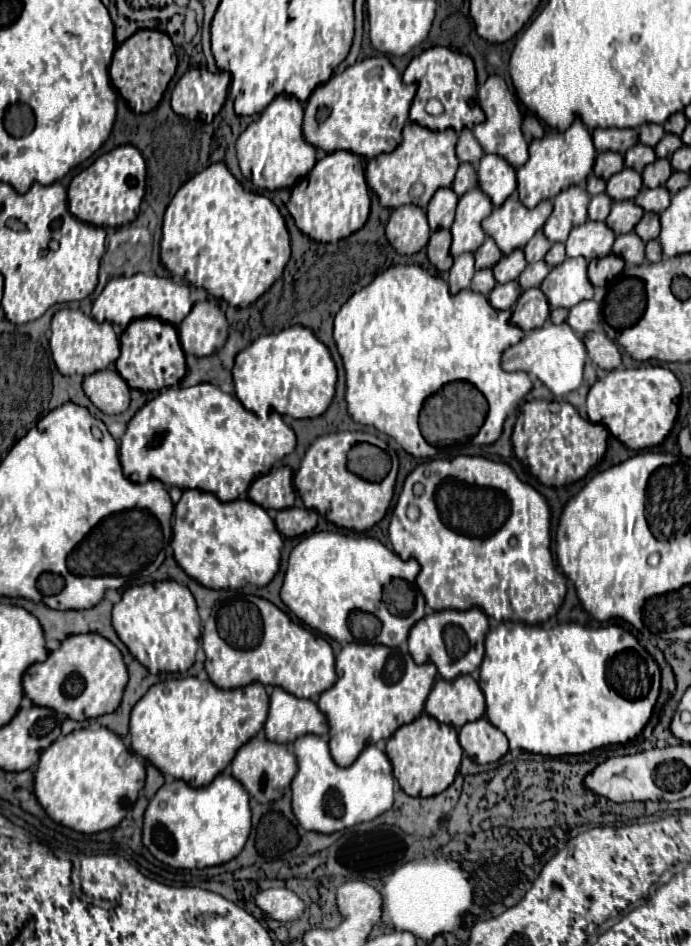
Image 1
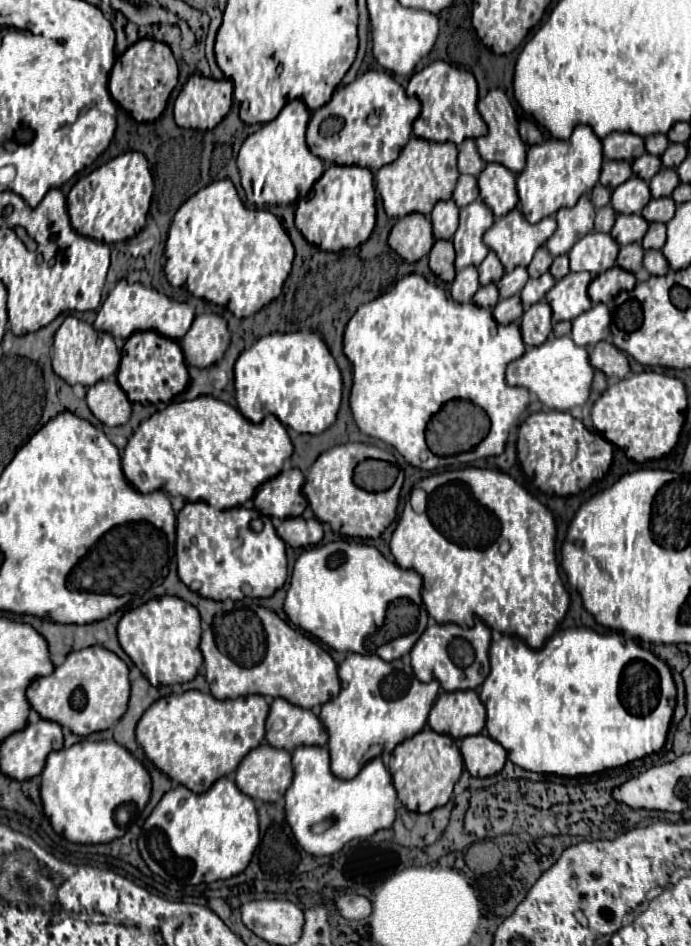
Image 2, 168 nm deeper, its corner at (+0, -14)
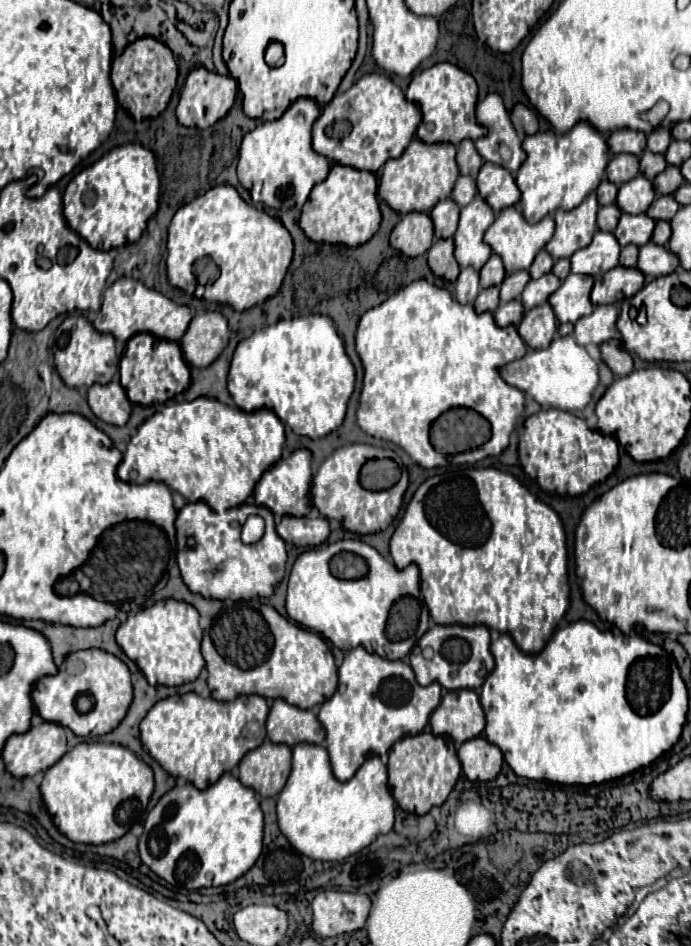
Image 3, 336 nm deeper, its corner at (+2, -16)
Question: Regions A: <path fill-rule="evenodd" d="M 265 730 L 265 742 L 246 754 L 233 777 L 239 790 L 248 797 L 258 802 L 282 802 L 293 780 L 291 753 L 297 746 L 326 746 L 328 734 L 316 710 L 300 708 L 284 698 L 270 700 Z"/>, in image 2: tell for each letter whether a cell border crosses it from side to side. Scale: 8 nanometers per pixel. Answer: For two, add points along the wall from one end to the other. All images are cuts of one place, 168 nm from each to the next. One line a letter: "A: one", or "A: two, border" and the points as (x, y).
A: two, border (265, 742), (275, 747), (286, 749), (290, 753)

